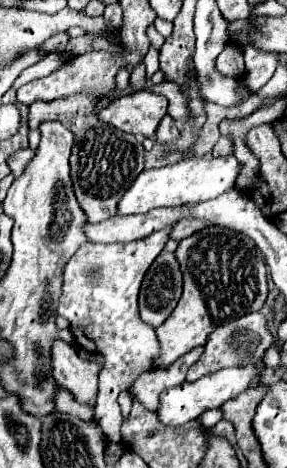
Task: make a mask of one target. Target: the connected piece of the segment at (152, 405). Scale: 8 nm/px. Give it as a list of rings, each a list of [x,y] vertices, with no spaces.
[[[196,346],[194,350],[180,356],[174,364],[162,366],[162,368],[152,368],[152,370],[140,374],[130,388],[132,396],[138,398],[148,410],[158,410],[162,390],[184,382],[188,368],[202,356],[202,352],[204,352],[204,346]]]

